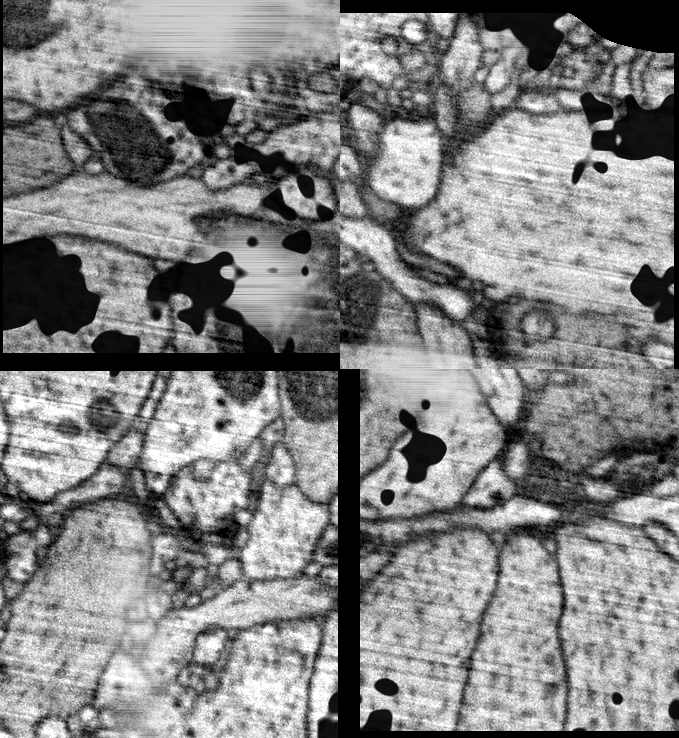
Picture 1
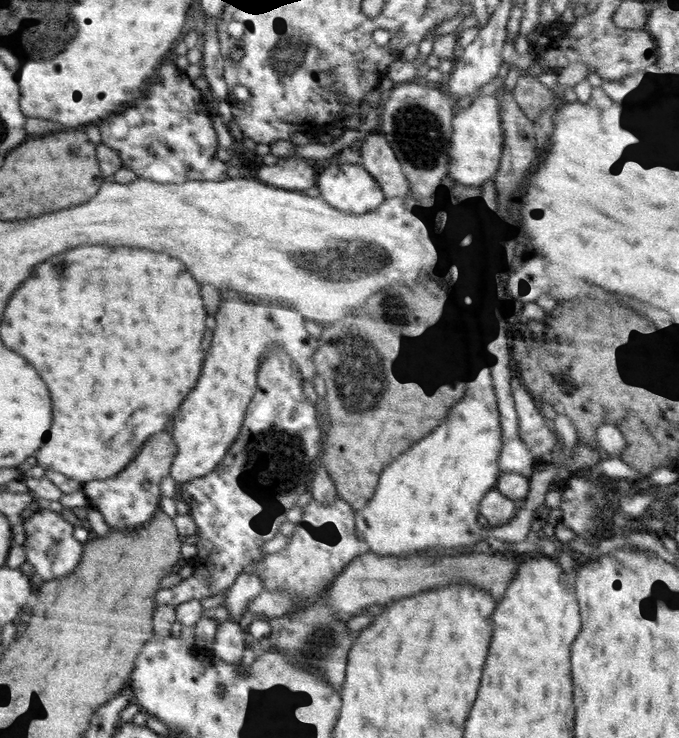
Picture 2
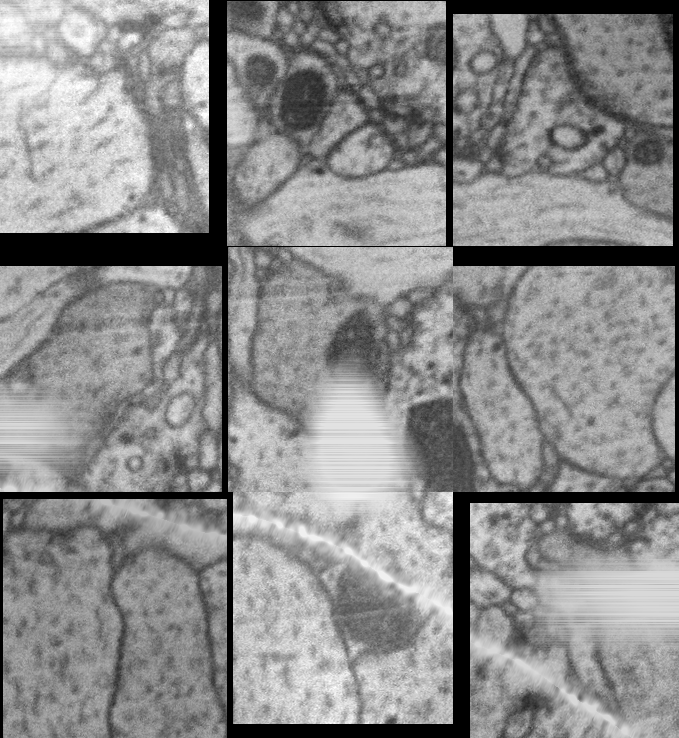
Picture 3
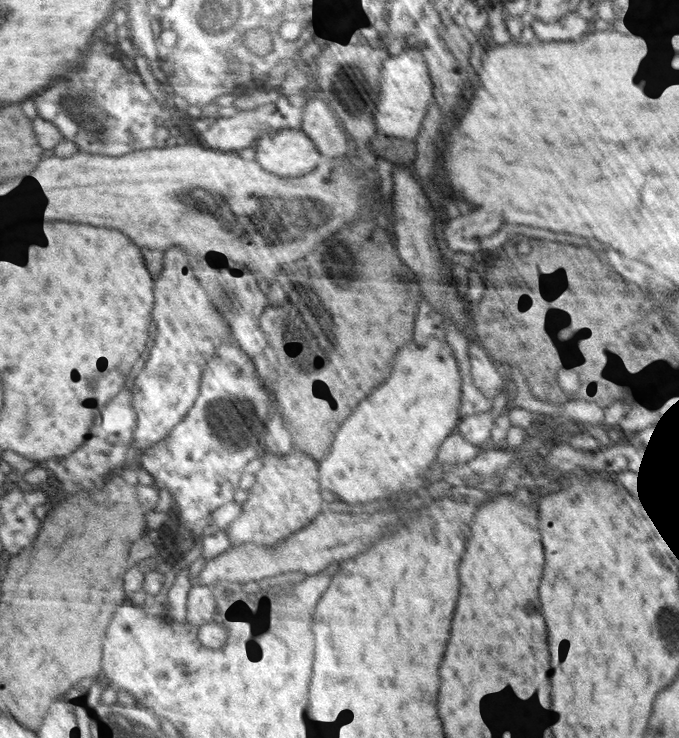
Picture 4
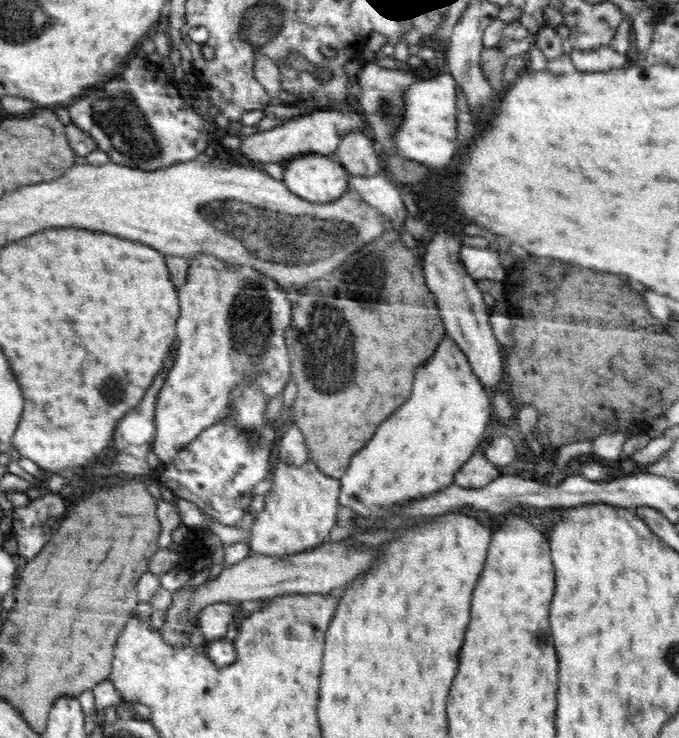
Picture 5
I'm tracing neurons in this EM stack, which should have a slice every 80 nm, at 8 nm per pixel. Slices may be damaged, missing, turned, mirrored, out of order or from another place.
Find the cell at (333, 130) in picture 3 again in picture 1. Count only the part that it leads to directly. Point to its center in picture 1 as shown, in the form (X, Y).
(345, 199)

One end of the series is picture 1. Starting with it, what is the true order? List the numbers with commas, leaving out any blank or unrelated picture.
1, 5, 4, 2, 3

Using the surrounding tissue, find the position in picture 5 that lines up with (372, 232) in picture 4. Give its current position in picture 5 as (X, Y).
(400, 256)

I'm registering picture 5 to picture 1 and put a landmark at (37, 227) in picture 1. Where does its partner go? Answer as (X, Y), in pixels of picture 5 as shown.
(42, 218)

